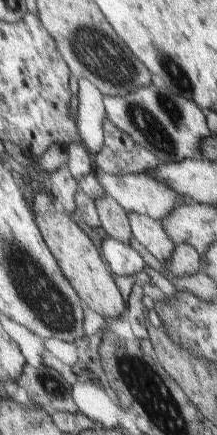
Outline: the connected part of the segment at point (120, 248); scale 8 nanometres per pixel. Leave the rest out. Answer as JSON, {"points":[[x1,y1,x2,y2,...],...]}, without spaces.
{"points":[[107,238,102,242,102,250,105,252,105,259,117,275,138,276,145,269,143,257,131,247,115,238]]}

